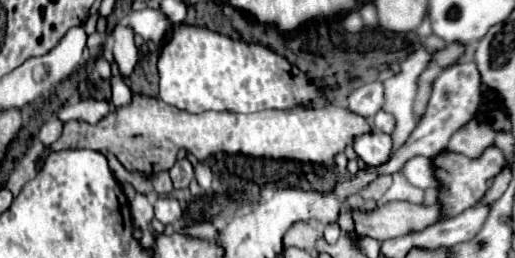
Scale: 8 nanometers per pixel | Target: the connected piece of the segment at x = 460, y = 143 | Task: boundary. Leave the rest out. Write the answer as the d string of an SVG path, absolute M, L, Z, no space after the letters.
M471 120L451 136L447 150L465 154L469 158L477 158L487 146L493 144L495 136L497 132L487 122Z

